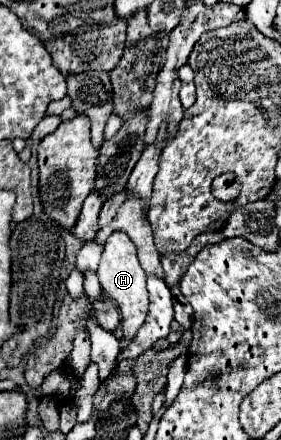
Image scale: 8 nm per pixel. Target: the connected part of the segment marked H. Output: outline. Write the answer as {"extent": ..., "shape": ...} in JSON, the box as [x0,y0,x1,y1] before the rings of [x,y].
{"extent":[96,231,148,343],"shape":[[[114,231],[108,237],[96,275],[98,275],[100,285],[102,285],[102,297],[106,297],[118,305],[118,311],[122,315],[122,319],[120,319],[122,343],[128,343],[138,333],[138,329],[142,327],[142,323],[146,319],[148,289],[146,289],[146,273],[144,273],[138,257],[136,257],[136,245],[132,243],[132,239],[126,233]]]}

